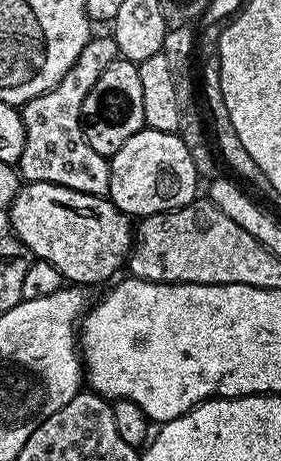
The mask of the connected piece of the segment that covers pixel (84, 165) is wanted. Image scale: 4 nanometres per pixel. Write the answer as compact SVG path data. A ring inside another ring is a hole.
M95 35L56 87L21 105L26 145L16 167L23 181L52 182L56 186L68 186L72 190L97 196L109 193L110 161L88 146L82 129L82 107L84 98L88 98L88 90L96 86L96 78L100 78L102 71L119 56L113 35Z

